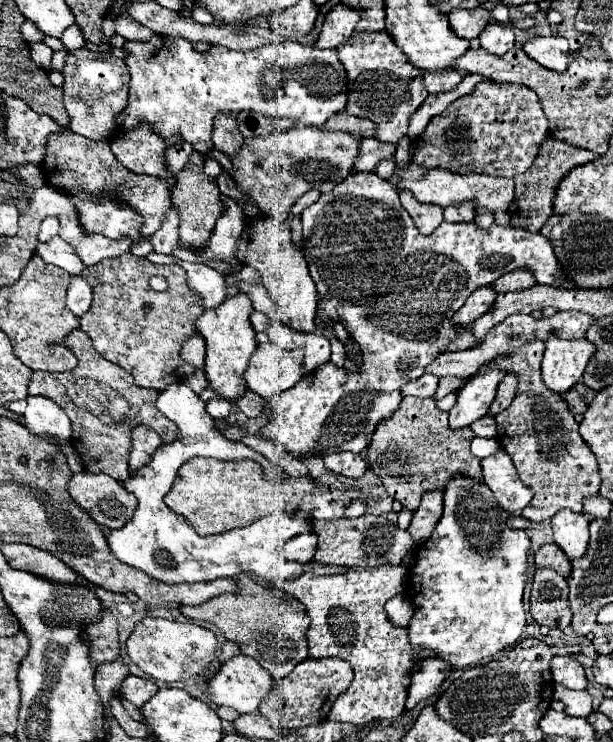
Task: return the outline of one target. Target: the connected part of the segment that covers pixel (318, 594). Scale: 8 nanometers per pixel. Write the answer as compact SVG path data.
M377 566L377 568L351 568L339 576L317 576L313 572L305 572L299 578L275 582L261 580L251 576L261 586L277 586L283 592L295 596L301 604L305 604L307 614L311 618L311 626L307 632L309 654L313 658L337 656L345 660L353 668L353 684L337 696L329 720L351 722L351 724L367 724L379 718L397 718L405 712L407 672L413 666L413 660L427 658L427 648L411 648L407 638L407 628L395 628L385 616L385 602L399 592L403 592L405 576L409 570L399 566Z

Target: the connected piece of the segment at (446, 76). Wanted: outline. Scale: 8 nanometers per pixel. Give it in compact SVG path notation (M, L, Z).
M445 70L445 72L427 72L423 74L423 84L427 88L429 94L437 94L437 92L447 92L451 88L455 88L461 82L461 74L457 70Z

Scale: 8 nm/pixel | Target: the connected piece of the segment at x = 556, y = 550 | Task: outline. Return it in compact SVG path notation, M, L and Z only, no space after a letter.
M545 544L545 546L541 546L535 552L535 564L537 564L537 568L553 568L557 574L569 578L571 562L561 552L561 548L557 544Z

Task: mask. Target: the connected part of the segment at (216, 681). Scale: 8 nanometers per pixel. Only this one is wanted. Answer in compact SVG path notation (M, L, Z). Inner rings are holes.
M239 654L223 662L219 672L207 684L207 692L217 706L231 706L239 714L247 714L247 712L257 712L257 706L261 704L261 700L265 700L265 696L273 690L273 684L275 684L273 676L269 676L269 672L265 672L265 668L261 668L257 660L245 654Z

